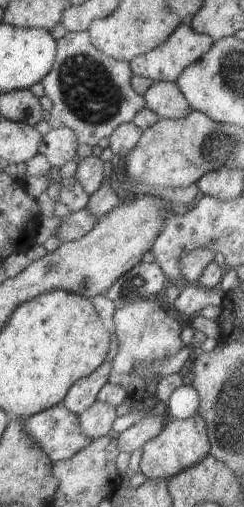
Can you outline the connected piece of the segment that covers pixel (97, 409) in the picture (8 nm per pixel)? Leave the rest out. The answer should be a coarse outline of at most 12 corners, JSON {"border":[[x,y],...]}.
{"border":[[94,401],[78,416],[79,429],[91,440],[108,435],[114,407]]}

